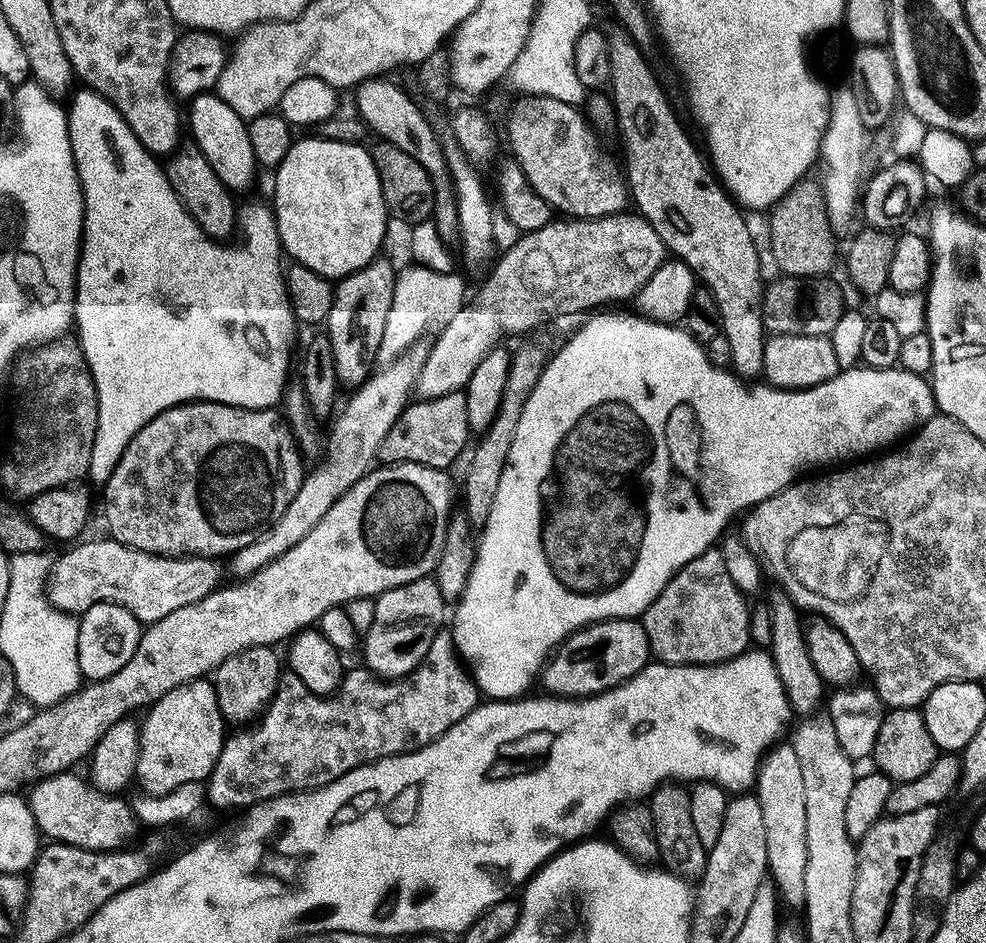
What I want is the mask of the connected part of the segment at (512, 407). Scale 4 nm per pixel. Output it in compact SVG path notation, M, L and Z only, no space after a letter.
M524 338L520 345L517 346L516 352L511 353L512 361L508 367L508 377L506 378L506 386L502 390L502 402L498 406L498 414L494 418L492 425L485 430L479 437L480 440L471 449L472 461L468 464L468 469L464 472L464 505L462 511L468 518L468 522L473 529L483 529L484 524L488 520L490 514L490 506L494 506L494 494L498 494L498 482L502 482L502 470L508 464L508 454L510 452L510 442L514 442L514 430L518 430L518 418L522 418L522 410L526 406L526 402L530 398L530 394L534 390L534 386L538 382L538 378L544 372L544 365L550 359L550 351L548 352L548 344L544 340L528 340L532 338Z

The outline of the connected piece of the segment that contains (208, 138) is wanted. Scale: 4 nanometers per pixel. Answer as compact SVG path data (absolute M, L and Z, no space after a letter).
M218 94L195 95L190 105L188 120L192 123L192 136L200 147L197 148L199 155L224 183L225 189L246 187L252 180L252 171L258 168L258 161L252 151L252 134L245 117L238 115Z

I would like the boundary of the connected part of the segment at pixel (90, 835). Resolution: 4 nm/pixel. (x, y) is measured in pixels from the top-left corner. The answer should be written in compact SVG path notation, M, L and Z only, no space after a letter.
M69 770L37 780L27 789L26 801L39 831L49 841L89 848L91 852L120 850L136 836L138 817L131 803L93 788L76 772Z

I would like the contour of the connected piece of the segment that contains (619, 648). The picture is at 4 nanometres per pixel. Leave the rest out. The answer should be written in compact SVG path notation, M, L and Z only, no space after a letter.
M634 618L610 619L584 625L560 643L560 647L551 653L550 659L542 669L543 691L554 696L579 698L593 694L603 694L607 688L623 684L630 679L633 669L623 668L619 656L624 652L628 660L649 659L648 639L644 625Z

